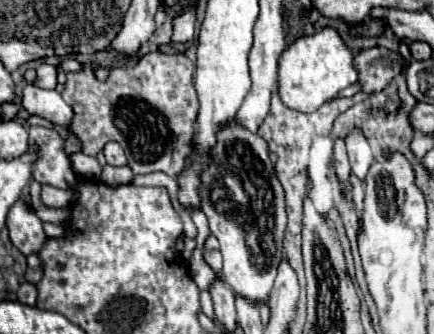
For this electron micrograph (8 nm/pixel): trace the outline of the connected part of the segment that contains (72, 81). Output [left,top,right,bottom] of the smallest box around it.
[64,52,198,176]

